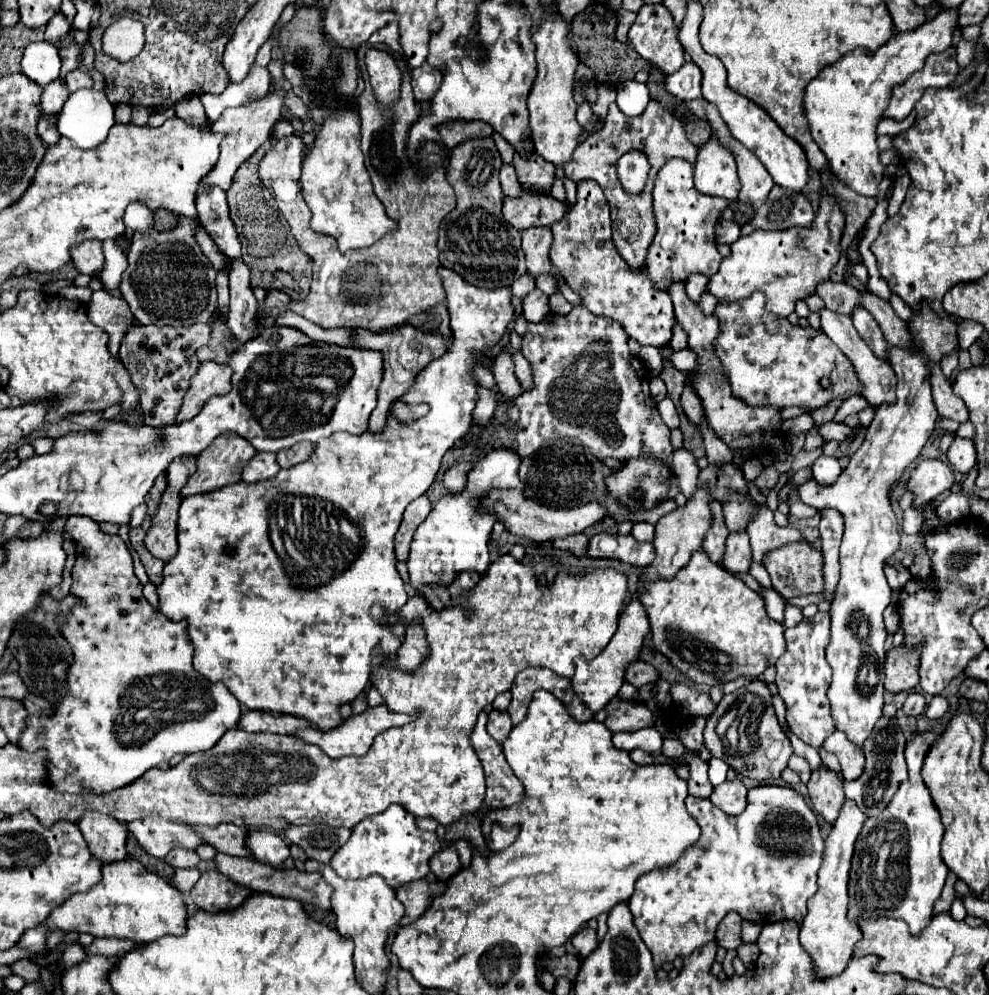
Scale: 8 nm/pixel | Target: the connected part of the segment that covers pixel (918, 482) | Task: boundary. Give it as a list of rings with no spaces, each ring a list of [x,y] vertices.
[[[921,460],[911,472],[907,490],[915,494],[913,506],[927,506],[939,494],[953,486],[953,470],[943,460]]]

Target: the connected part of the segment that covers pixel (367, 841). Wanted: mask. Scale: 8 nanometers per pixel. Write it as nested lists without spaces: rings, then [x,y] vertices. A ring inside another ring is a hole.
[[[391,804],[385,812],[355,824],[351,830],[351,838],[339,848],[339,852],[333,854],[329,866],[347,880],[359,880],[369,878],[371,874],[379,874],[391,888],[395,888],[399,884],[425,878],[429,872],[429,858],[439,852],[439,848],[441,842],[435,832],[419,830],[415,824],[415,816],[409,810],[399,804]]]

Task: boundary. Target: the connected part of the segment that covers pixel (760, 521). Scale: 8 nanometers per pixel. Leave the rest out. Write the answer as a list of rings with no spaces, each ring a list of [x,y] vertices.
[[[757,504],[755,506],[757,512],[751,518],[749,526],[747,526],[747,534],[751,538],[751,548],[753,548],[753,558],[759,562],[763,558],[765,552],[779,548],[787,542],[795,542],[795,540],[803,540],[803,536],[793,530],[793,528],[781,528],[773,522],[773,514],[769,508]]]

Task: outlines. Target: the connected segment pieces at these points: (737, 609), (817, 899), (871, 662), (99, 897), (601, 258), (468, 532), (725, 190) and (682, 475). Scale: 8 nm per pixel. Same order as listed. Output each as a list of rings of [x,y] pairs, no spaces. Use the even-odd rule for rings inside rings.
[[[699,550],[691,556],[691,562],[683,570],[679,570],[673,580],[651,582],[647,586],[647,592],[641,596],[641,602],[649,616],[655,648],[665,654],[671,664],[677,666],[683,674],[687,674],[695,684],[717,686],[731,682],[739,676],[757,680],[773,662],[773,658],[779,658],[785,650],[785,628],[783,624],[767,616],[763,598],[751,588],[747,588],[739,578],[727,574],[727,570],[723,570],[719,564],[713,564],[707,554]]]
[[[845,802],[839,818],[835,820],[835,826],[831,834],[825,840],[825,856],[823,866],[819,870],[819,890],[809,898],[807,902],[807,916],[801,924],[801,946],[815,962],[815,972],[823,978],[837,976],[843,972],[847,962],[853,956],[855,944],[861,938],[859,926],[847,920],[847,880],[849,880],[849,864],[853,856],[853,844],[859,836],[859,830],[863,828],[863,822],[867,816],[855,806],[855,802]]]
[[[923,300],[919,304],[919,310],[911,316],[907,322],[911,330],[911,346],[907,348],[897,348],[889,346],[887,350],[887,360],[893,366],[897,374],[897,400],[887,406],[877,406],[875,408],[875,418],[871,426],[865,432],[865,440],[859,446],[859,450],[851,456],[849,466],[841,472],[839,480],[827,488],[821,488],[815,478],[807,480],[797,488],[797,498],[803,504],[809,504],[813,508],[835,508],[843,514],[845,518],[845,534],[843,534],[843,544],[841,544],[841,578],[835,590],[835,600],[831,602],[831,640],[827,646],[827,662],[833,668],[833,682],[829,686],[829,700],[831,700],[831,710],[835,718],[835,728],[843,732],[855,746],[863,750],[863,742],[871,736],[871,730],[875,722],[881,718],[881,708],[883,708],[883,660],[885,660],[885,640],[887,640],[887,630],[883,624],[883,610],[891,602],[891,588],[887,584],[887,578],[883,574],[883,566],[887,558],[891,558],[899,550],[899,524],[891,508],[891,492],[899,484],[901,476],[905,470],[917,460],[921,448],[929,440],[935,420],[939,418],[935,410],[935,402],[931,398],[931,384],[927,382],[927,362],[941,362],[945,354],[959,352],[959,338],[957,338],[957,328],[963,320],[955,318],[953,314],[939,316],[929,308],[929,304]]]
[[[123,860],[101,866],[103,880],[91,888],[89,892],[73,894],[63,906],[57,906],[51,912],[51,918],[43,922],[43,926],[35,926],[35,930],[27,930],[23,938],[17,942],[19,948],[29,950],[33,956],[45,954],[47,938],[51,932],[77,932],[91,934],[93,938],[119,938],[133,942],[151,942],[167,934],[181,936],[185,932],[187,910],[181,898],[181,892],[167,884],[157,874],[151,874],[137,860]]]
[[[583,180],[577,184],[577,202],[563,220],[551,226],[551,232],[551,264],[559,268],[567,286],[581,298],[581,304],[591,310],[591,314],[617,320],[629,338],[635,338],[639,344],[665,346],[671,340],[675,324],[673,302],[667,292],[651,286],[645,268],[633,270],[621,260],[611,238],[609,206],[603,190],[595,182]]]
[[[509,448],[491,450],[467,474],[467,486],[461,494],[445,494],[433,504],[433,510],[413,536],[411,554],[407,560],[411,584],[417,592],[421,592],[421,584],[447,584],[453,582],[453,578],[463,570],[483,574],[489,568],[489,536],[497,518],[491,510],[483,510],[483,498],[491,494],[491,490],[523,490],[523,482],[517,478],[519,466],[521,456],[517,452]]]
[[[715,134],[699,146],[695,160],[695,188],[709,196],[721,196],[735,200],[739,192],[739,178],[735,166],[735,154],[723,150]]]
[[[677,448],[671,458],[669,458],[677,480],[679,480],[679,488],[685,494],[685,498],[691,498],[691,494],[695,492],[697,486],[697,476],[699,476],[699,466],[697,466],[697,458],[687,450],[687,448]]]

